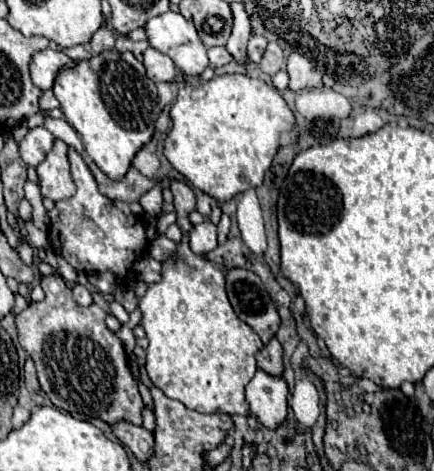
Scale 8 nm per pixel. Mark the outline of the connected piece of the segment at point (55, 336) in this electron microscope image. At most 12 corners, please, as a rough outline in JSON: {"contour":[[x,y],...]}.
{"contour":[[64,279],[16,315],[50,401],[142,423],[142,397],[106,313]]}

